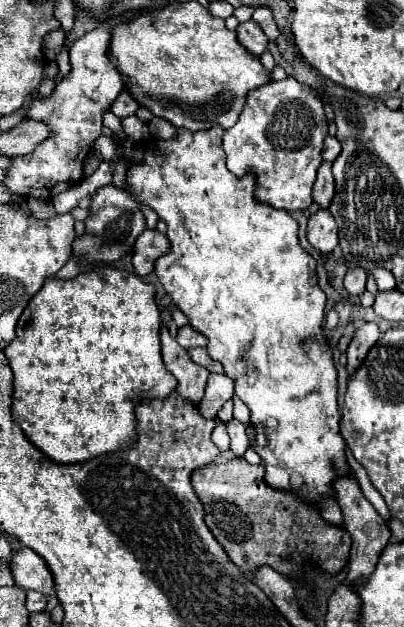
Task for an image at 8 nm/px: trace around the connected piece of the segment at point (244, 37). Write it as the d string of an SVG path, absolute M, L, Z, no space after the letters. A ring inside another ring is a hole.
M248 20L248 22L242 22L238 28L236 28L236 34L238 34L238 40L240 44L252 52L254 56L260 56L266 46L268 46L268 38L264 34L264 30L254 22L254 20Z

